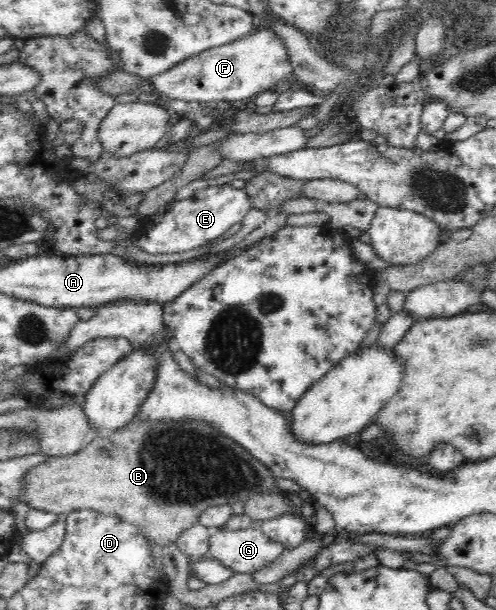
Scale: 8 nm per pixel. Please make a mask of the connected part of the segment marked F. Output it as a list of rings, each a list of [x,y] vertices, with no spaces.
[[[272,28],[253,30],[233,43],[194,55],[168,71],[150,77],[151,85],[162,95],[190,103],[244,101],[262,91],[273,90],[280,81],[294,79],[293,64],[284,40]]]

